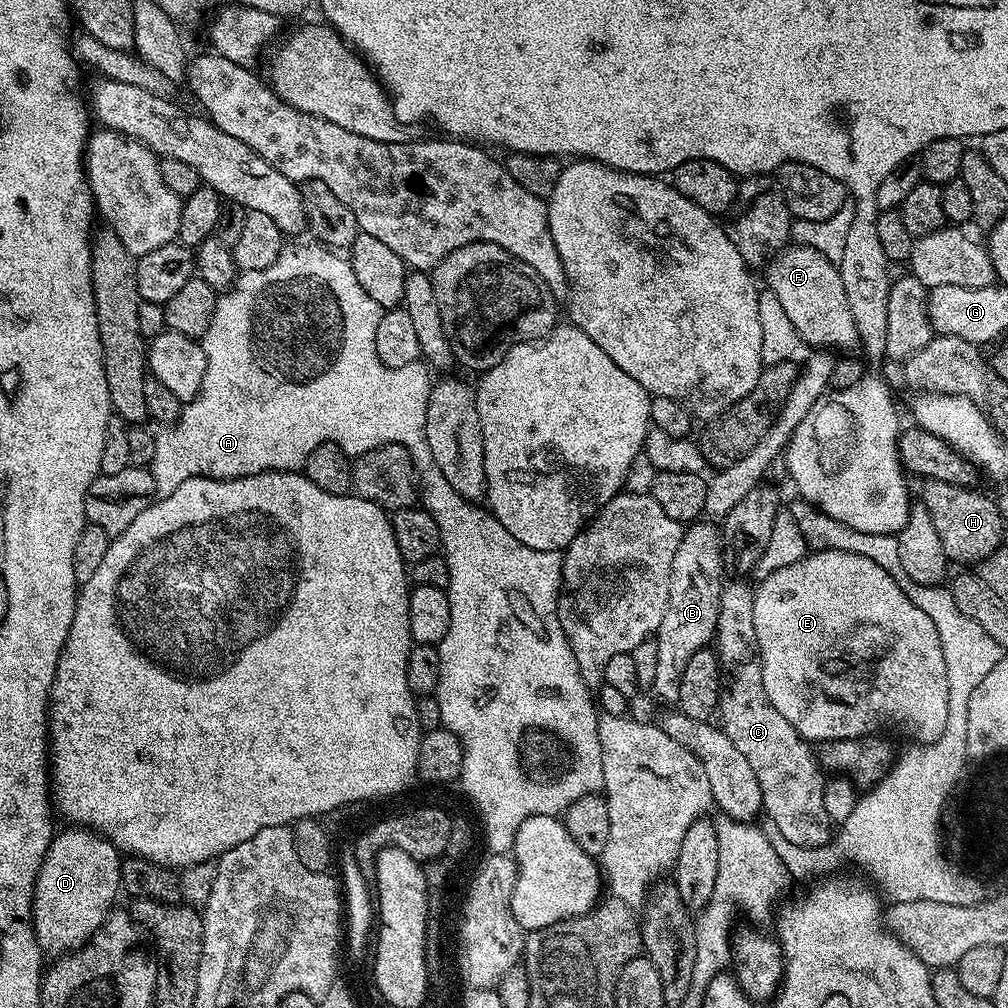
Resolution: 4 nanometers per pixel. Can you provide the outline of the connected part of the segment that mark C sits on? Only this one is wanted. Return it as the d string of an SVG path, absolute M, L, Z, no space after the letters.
M736 580L725 583L718 610L718 626L714 637L714 651L720 657L721 665L726 668L726 683L722 688L720 706L718 709L719 727L726 737L734 742L735 748L743 753L754 770L755 777L762 790L763 815L773 819L782 830L787 840L802 847L822 847L827 845L834 836L834 822L830 814L826 814L824 801L825 773L818 763L817 753L813 745L774 710L774 702L766 698L766 686L762 686L762 666L756 650L756 635L754 634L754 588L750 583L743 584Z

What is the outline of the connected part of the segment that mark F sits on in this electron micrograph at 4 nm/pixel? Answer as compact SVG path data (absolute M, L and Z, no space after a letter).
M793 243L772 257L766 271L767 287L782 302L794 330L798 330L801 341L807 347L809 344L809 349L832 350L860 344L860 335L850 315L850 302L846 302L846 289L842 287L842 274L833 261L805 244Z

